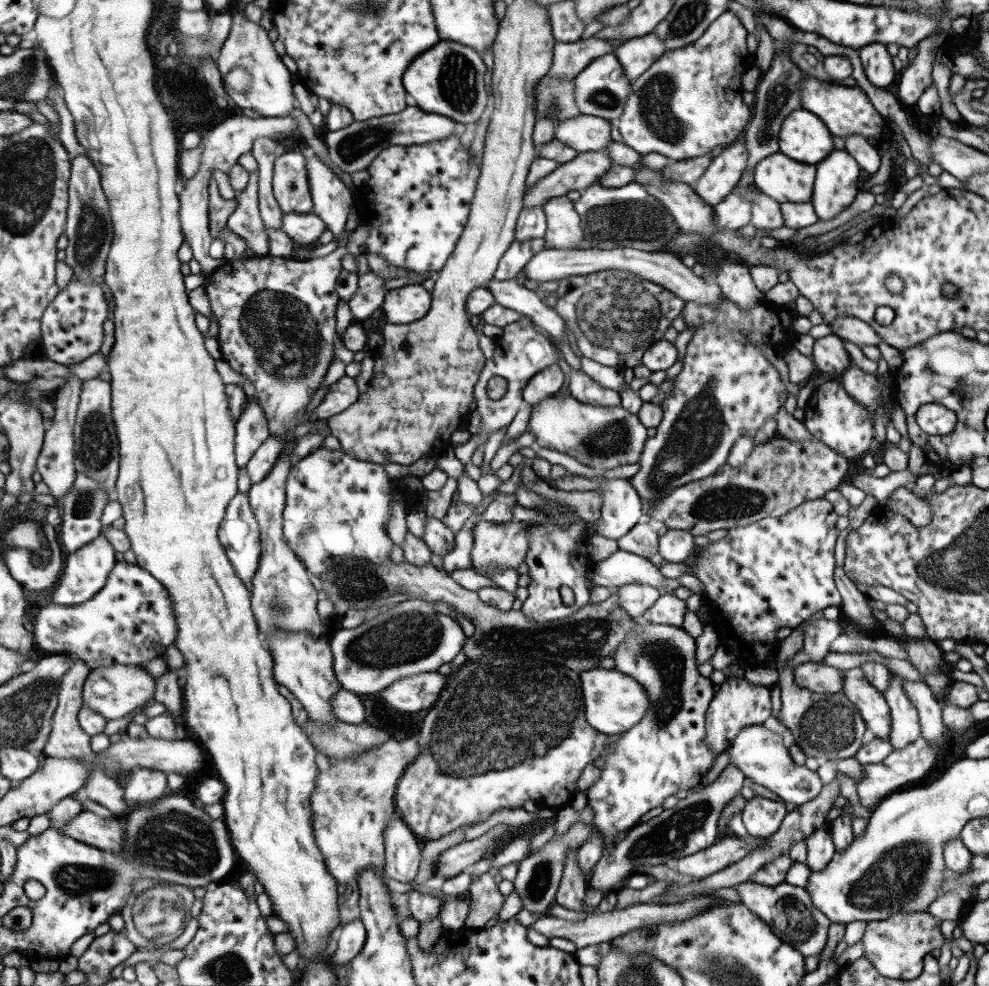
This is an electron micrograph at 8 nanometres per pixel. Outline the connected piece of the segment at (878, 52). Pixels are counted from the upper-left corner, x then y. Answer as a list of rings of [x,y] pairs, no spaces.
[[[867,44],[859,49],[859,58],[864,75],[873,86],[889,89],[896,82],[898,74],[893,70],[892,57],[887,53],[885,45]]]

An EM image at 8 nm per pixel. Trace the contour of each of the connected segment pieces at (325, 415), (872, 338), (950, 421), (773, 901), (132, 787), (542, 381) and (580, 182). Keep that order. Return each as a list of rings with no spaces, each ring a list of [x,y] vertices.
[[[344,375],[329,387],[325,399],[314,410],[317,421],[327,421],[353,406],[360,397],[359,386],[355,378]]]
[[[842,316],[829,322],[831,332],[843,341],[853,342],[858,347],[866,344],[867,346],[877,346],[879,335],[862,320]]]
[[[921,404],[915,411],[917,427],[927,435],[949,434],[956,423],[955,413],[941,404]]]
[[[748,880],[737,885],[739,902],[745,905],[759,920],[762,920],[771,933],[785,945],[801,953],[803,959],[817,956],[822,952],[827,939],[830,920],[819,912],[804,888],[781,882],[773,886],[757,884]]]
[[[137,768],[126,781],[125,798],[133,805],[157,802],[167,796],[167,773],[153,768]]]
[[[552,364],[534,374],[522,388],[522,400],[527,404],[537,404],[544,398],[549,398],[564,385],[563,374],[557,366]]]
[[[607,151],[578,153],[571,161],[557,165],[547,176],[536,180],[529,190],[525,190],[522,206],[541,205],[544,199],[563,196],[570,190],[581,192],[582,189],[595,183],[613,164]]]

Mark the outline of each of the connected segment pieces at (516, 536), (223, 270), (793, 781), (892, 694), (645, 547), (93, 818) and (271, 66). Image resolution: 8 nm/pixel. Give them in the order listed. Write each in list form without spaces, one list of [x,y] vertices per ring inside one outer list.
[[[478,518],[473,526],[470,567],[480,575],[488,568],[516,568],[524,561],[529,533],[527,522],[495,525]]]
[[[363,224],[359,225],[351,232],[348,238],[348,244],[343,246],[338,246],[332,253],[323,257],[317,258],[315,260],[297,260],[287,257],[275,257],[272,255],[265,257],[254,257],[253,259],[247,259],[245,261],[241,260],[228,260],[223,259],[227,264],[219,267],[215,272],[207,275],[205,279],[205,290],[207,291],[207,296],[211,301],[211,306],[218,320],[218,334],[217,341],[219,342],[219,349],[221,350],[221,358],[227,361],[233,370],[244,374],[250,381],[256,386],[259,400],[258,402],[264,408],[265,414],[267,415],[270,424],[270,433],[273,436],[286,436],[289,432],[293,432],[296,427],[295,420],[298,418],[305,418],[305,410],[307,406],[311,404],[315,392],[319,390],[327,372],[329,372],[329,366],[333,364],[333,354],[335,354],[335,340],[338,339],[337,336],[337,306],[339,306],[340,294],[338,293],[338,278],[342,274],[343,270],[343,258],[348,255],[353,255],[355,257],[361,256],[361,254],[366,254],[368,251],[367,243],[369,240],[370,228]]]
[[[752,724],[741,728],[741,731],[727,741],[723,752],[729,752],[729,763],[739,768],[746,779],[768,788],[774,792],[783,803],[793,802],[796,806],[809,802],[821,790],[821,781],[817,773],[807,770],[804,765],[797,765],[791,761],[788,751],[782,744],[781,736],[773,734],[763,727],[763,724]]]
[[[895,674],[890,675],[890,682],[883,696],[890,710],[890,729],[887,742],[892,749],[899,750],[913,743],[919,737],[919,719],[913,703],[905,696],[902,680]]]
[[[641,519],[625,535],[617,539],[619,550],[648,559],[658,549],[657,534],[649,528],[646,519]]]
[[[85,808],[66,826],[54,826],[54,824],[52,826],[57,827],[61,833],[67,833],[89,846],[115,852],[124,850],[126,830],[120,820],[115,817],[102,818]]]
[[[238,3],[237,12],[231,14],[233,26],[230,37],[223,44],[220,55],[216,60],[223,75],[229,74],[233,68],[242,66],[247,68],[253,75],[253,84],[248,92],[236,92],[228,89],[230,97],[237,105],[237,110],[251,109],[260,113],[262,117],[289,117],[295,110],[294,83],[297,78],[292,77],[293,73],[281,60],[277,50],[273,48],[273,42],[263,26],[251,22],[245,12],[243,3]]]

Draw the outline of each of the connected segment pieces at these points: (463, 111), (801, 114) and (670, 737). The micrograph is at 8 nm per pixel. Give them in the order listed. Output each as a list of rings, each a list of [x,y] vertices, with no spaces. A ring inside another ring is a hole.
[[[441,40],[412,62],[404,75],[404,85],[408,94],[416,100],[417,106],[427,113],[437,114],[468,127],[477,123],[485,108],[483,90],[485,66],[475,50],[461,44]]]
[[[798,109],[782,121],[778,130],[778,151],[795,162],[815,165],[832,150],[831,133],[807,110]]]
[[[633,618],[636,626],[612,656],[616,671],[632,676],[646,690],[650,705],[643,718],[619,734],[615,751],[607,755],[599,780],[584,790],[586,804],[592,808],[592,826],[604,836],[603,848],[612,846],[617,832],[628,831],[651,808],[661,806],[677,790],[689,791],[711,768],[717,752],[707,748],[704,718],[712,699],[712,682],[697,672],[695,638],[683,628],[651,624]]]

